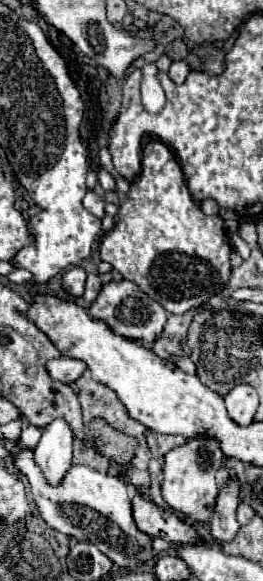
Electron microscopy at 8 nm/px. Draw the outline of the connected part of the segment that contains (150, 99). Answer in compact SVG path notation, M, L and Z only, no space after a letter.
M155 64L143 66L143 104L153 114L161 112L165 104L165 92L157 80L157 72L159 70Z

